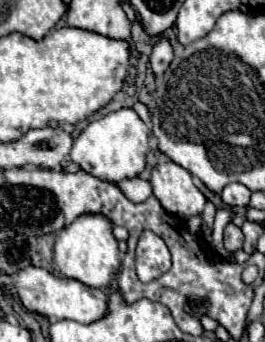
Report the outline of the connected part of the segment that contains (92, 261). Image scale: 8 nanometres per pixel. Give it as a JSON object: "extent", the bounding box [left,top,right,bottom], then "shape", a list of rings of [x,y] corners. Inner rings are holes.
{"extent":[55,214,121,288],"shape":[[[103,214],[77,216],[67,228],[61,228],[55,236],[55,266],[67,278],[79,280],[91,288],[107,288],[115,282],[121,268],[117,240],[113,236],[113,224]]]}

